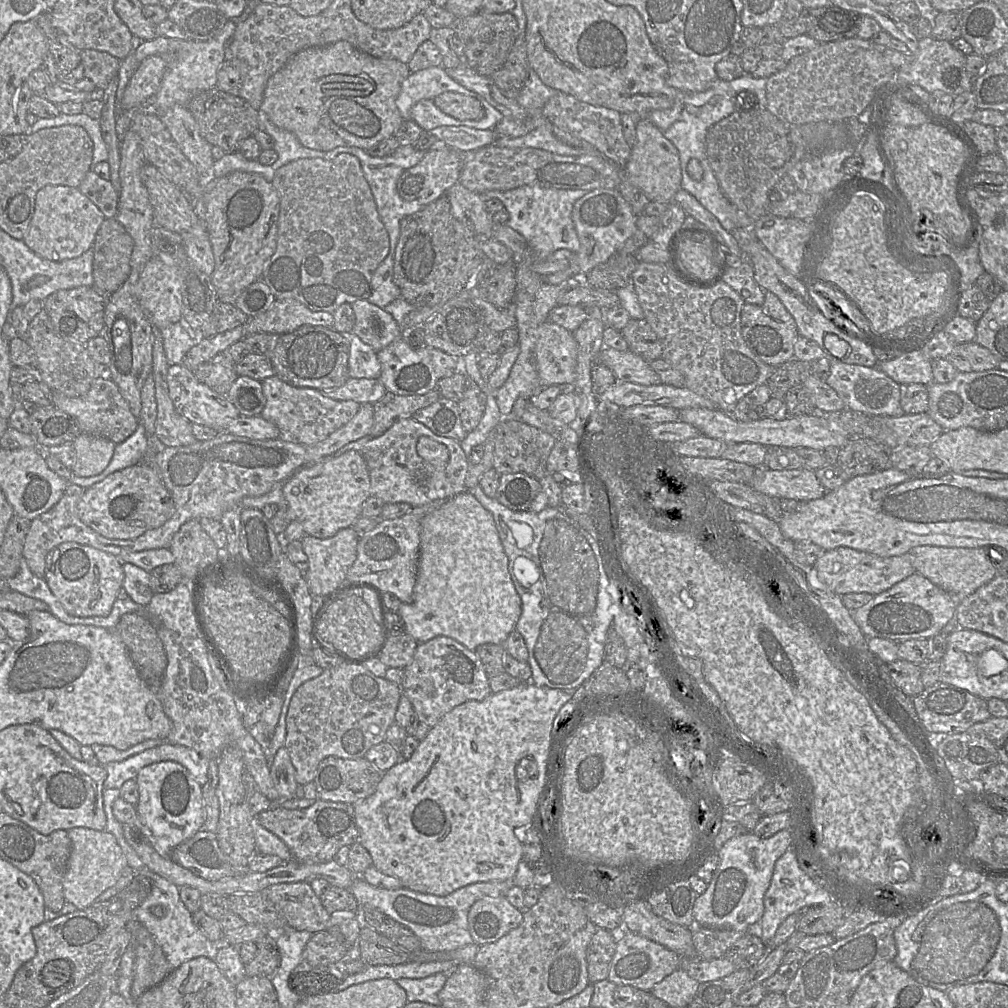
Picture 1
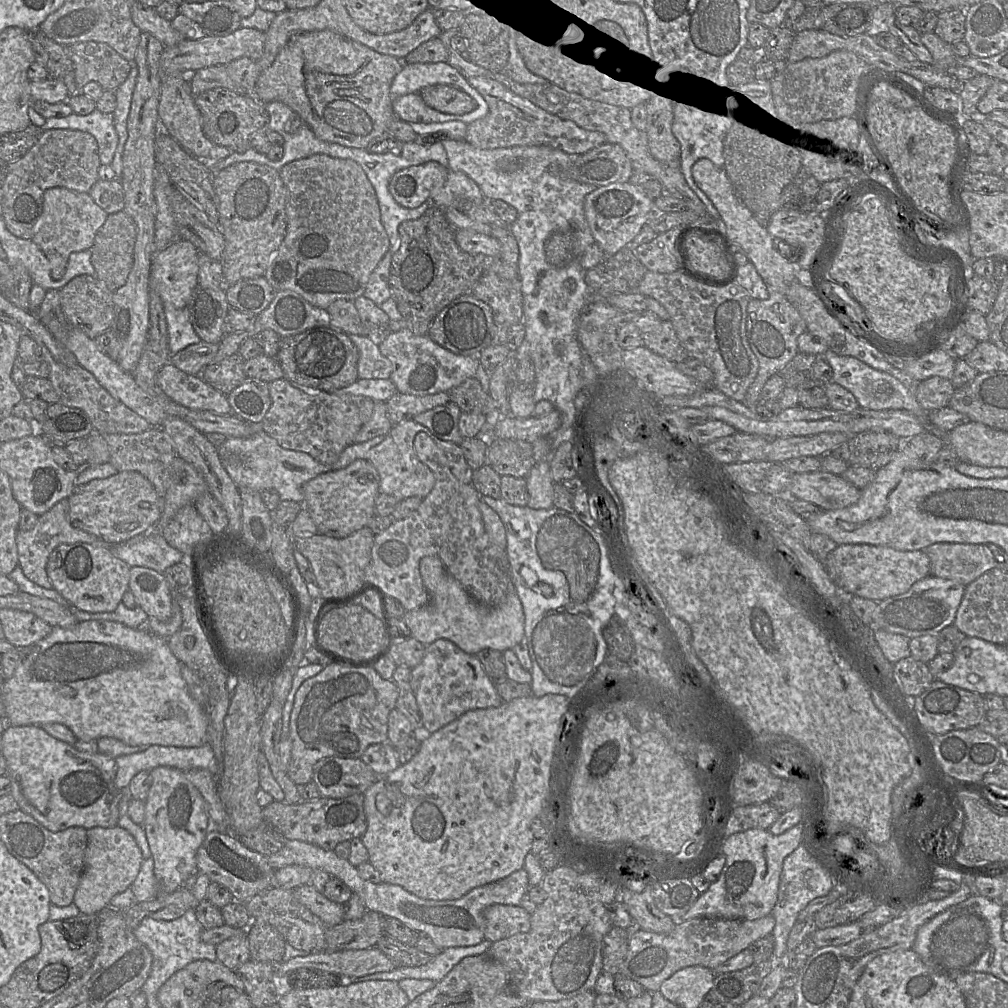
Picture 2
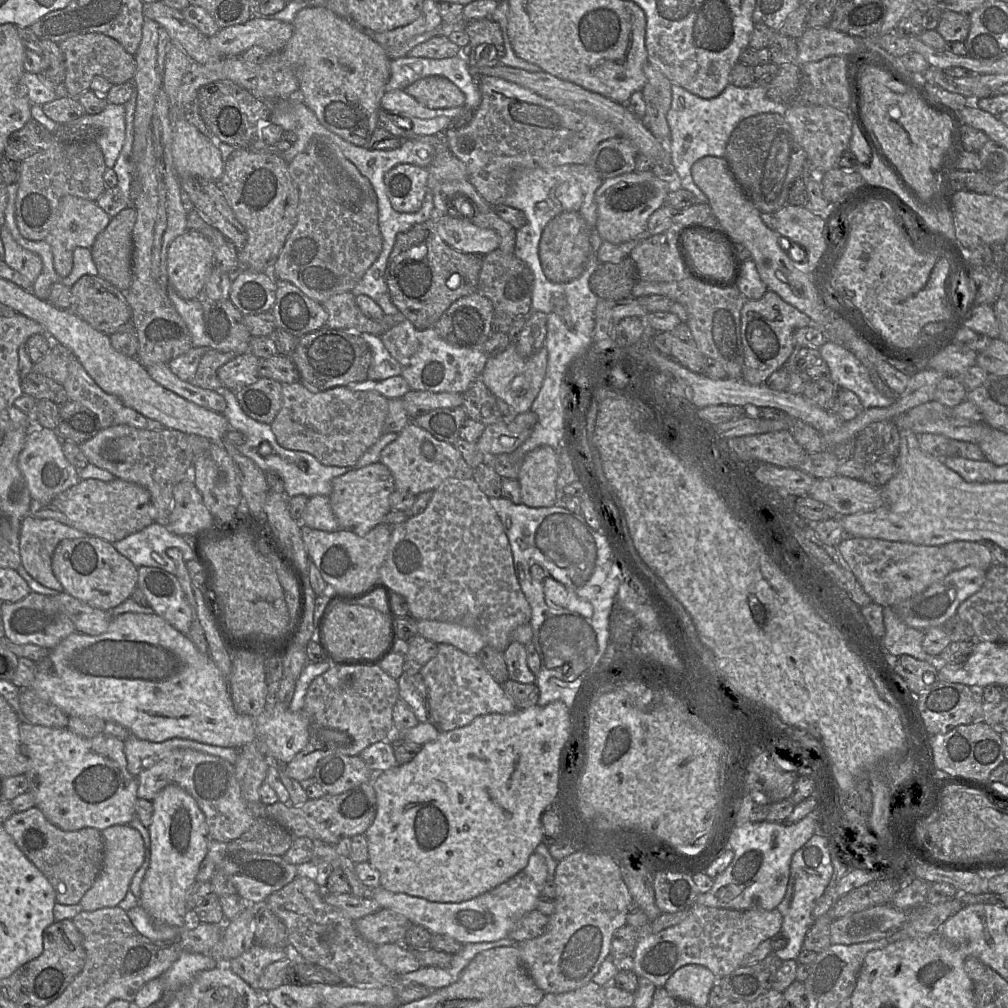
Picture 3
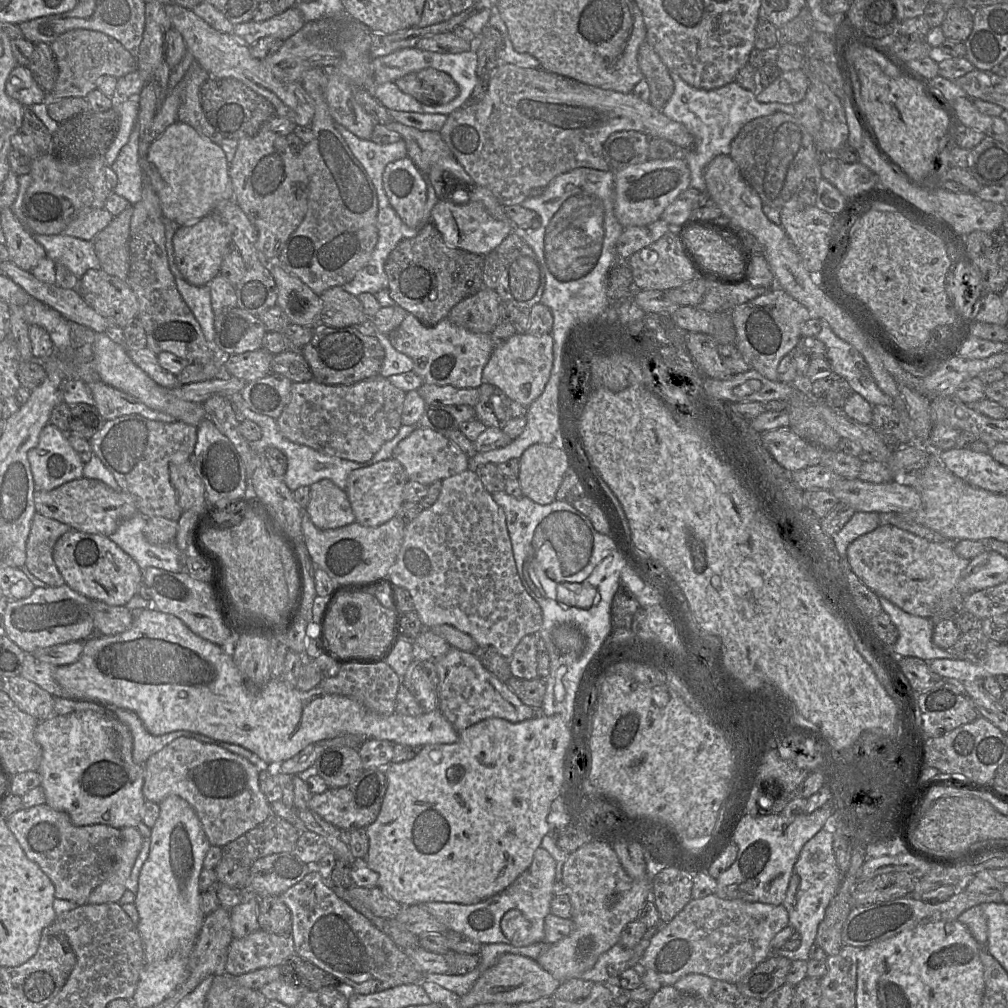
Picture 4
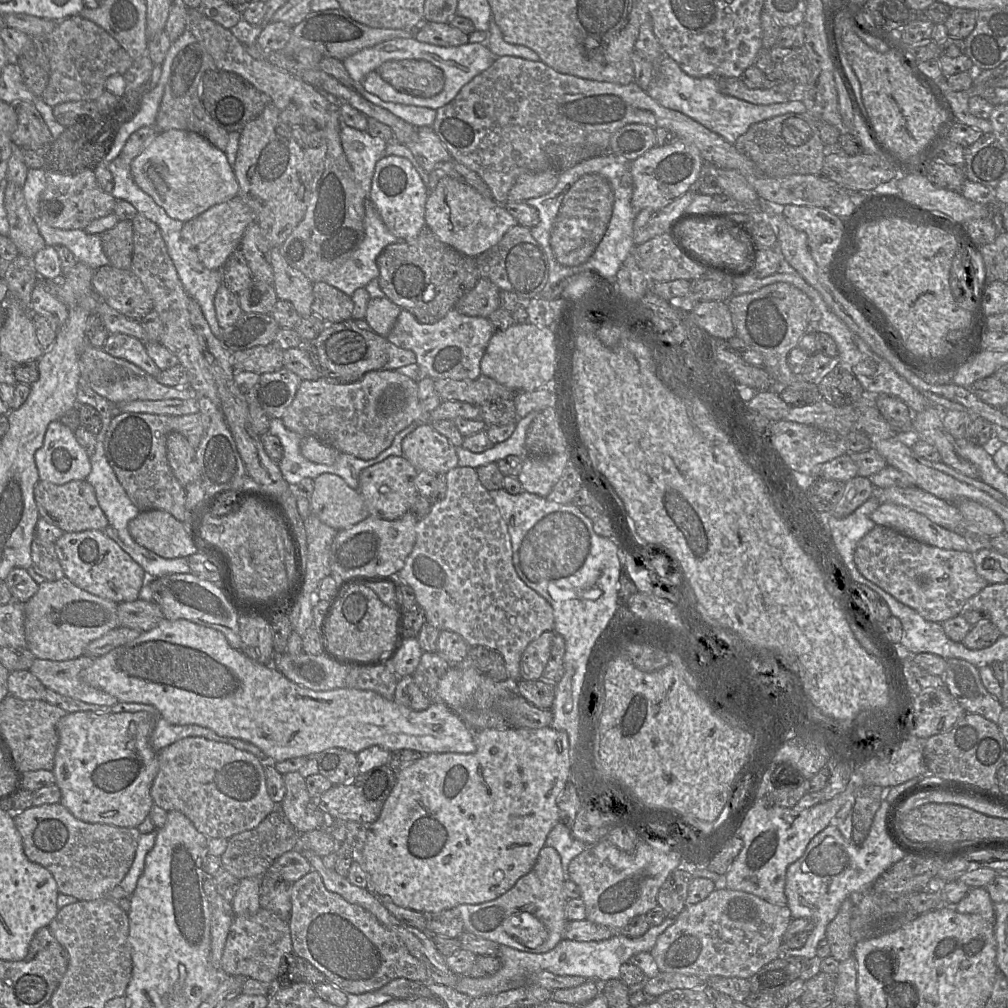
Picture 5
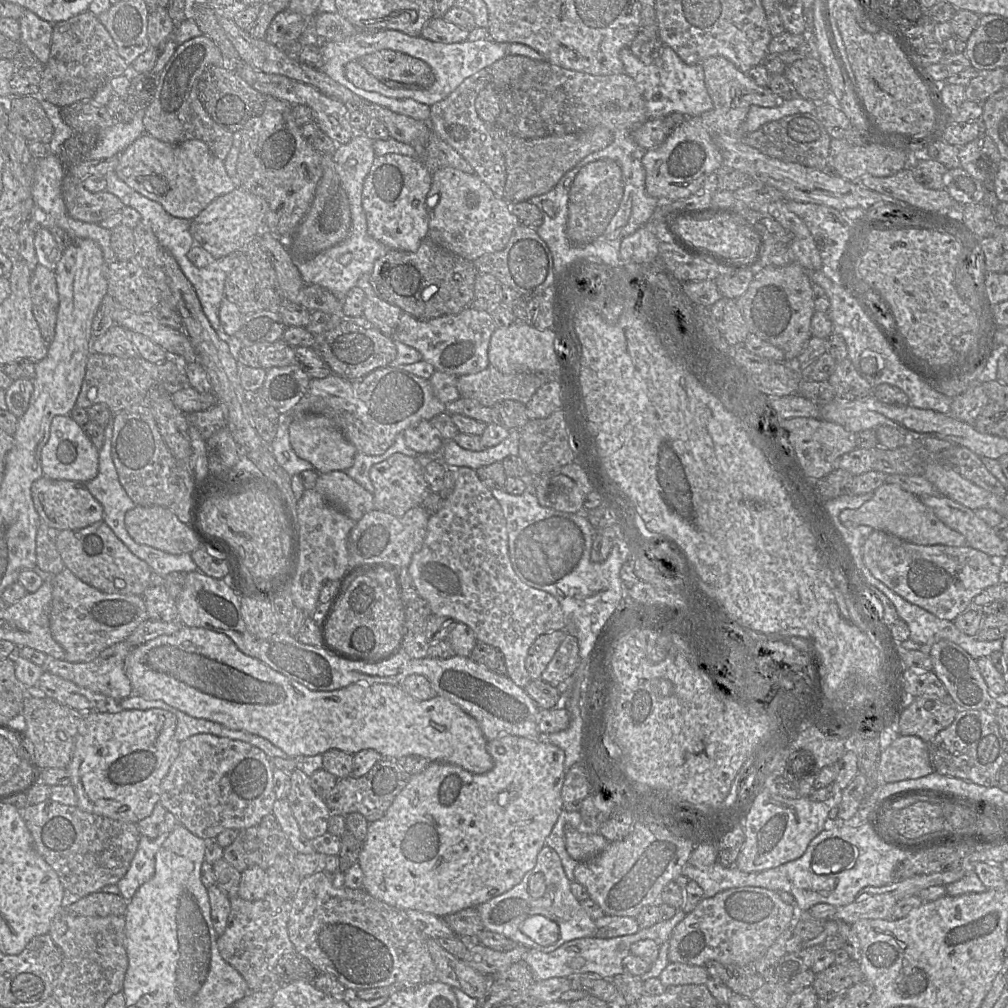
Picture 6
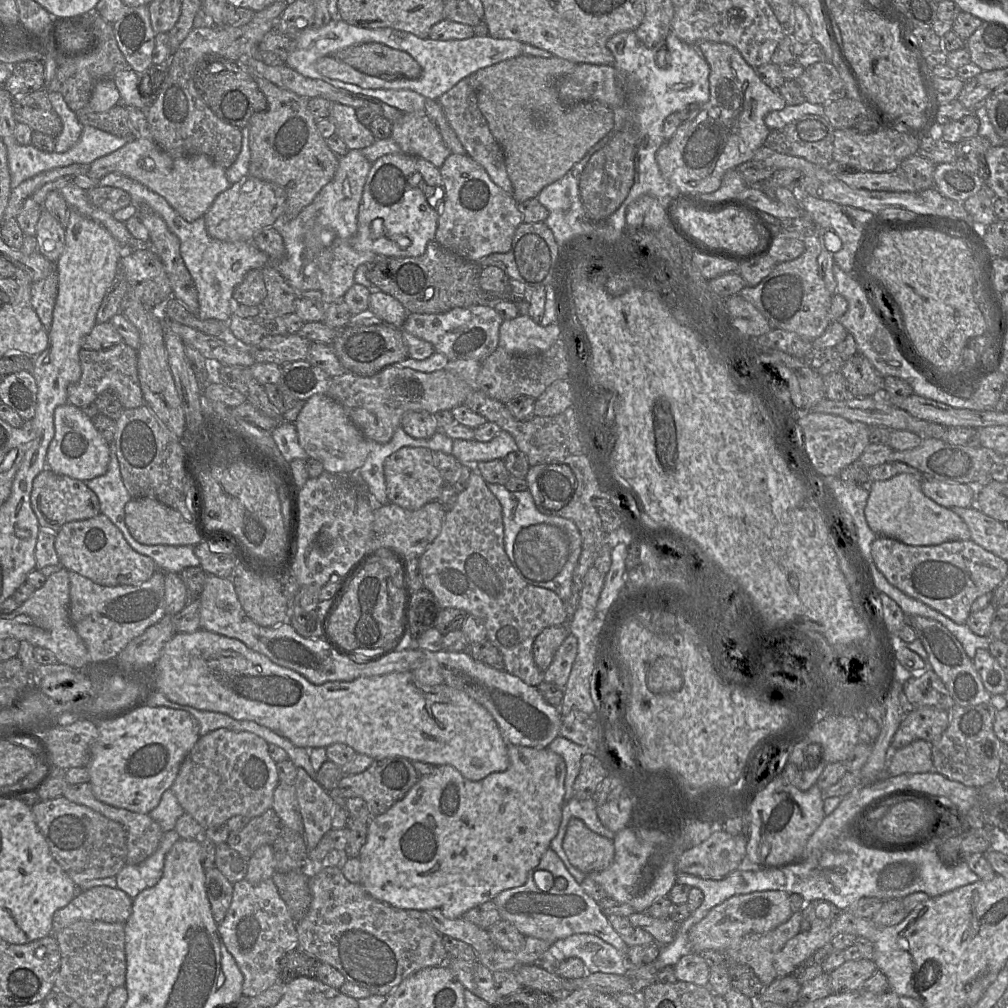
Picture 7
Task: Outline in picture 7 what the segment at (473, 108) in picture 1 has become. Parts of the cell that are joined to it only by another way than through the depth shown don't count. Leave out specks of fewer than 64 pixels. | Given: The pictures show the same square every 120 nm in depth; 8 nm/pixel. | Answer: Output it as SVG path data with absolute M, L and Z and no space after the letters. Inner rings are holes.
M376 42L352 45L331 56L359 72L385 80L418 79L422 73L410 54Z

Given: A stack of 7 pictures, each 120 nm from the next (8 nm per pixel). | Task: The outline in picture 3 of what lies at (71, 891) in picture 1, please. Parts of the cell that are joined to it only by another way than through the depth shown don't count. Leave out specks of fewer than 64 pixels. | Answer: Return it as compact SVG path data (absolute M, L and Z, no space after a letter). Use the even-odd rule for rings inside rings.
M128 824L113 825L101 831L104 841L102 869L92 886L85 892L79 904L83 911L91 912L100 908L115 907L130 890L130 883L143 864L145 847L140 833Z

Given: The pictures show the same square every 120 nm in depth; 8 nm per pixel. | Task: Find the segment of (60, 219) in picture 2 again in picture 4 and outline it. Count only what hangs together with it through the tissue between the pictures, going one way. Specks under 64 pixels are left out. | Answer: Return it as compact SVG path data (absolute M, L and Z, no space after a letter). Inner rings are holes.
M104 207L84 209L69 223L62 234L93 241L95 236L111 223L113 218L114 216Z

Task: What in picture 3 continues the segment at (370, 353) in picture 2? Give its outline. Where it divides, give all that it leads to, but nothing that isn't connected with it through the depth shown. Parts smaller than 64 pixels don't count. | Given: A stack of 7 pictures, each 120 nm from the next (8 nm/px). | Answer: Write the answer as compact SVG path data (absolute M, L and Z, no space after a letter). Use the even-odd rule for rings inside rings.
M369 333L360 334L372 351L372 363L368 370L368 379L380 381L401 374L400 363L392 357L382 342L381 336Z

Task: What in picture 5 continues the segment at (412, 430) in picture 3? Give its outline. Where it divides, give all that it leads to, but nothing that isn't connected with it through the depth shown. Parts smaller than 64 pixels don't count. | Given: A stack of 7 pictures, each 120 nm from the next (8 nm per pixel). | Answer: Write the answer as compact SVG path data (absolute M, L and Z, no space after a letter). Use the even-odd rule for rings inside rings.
M423 423L409 433L402 441L402 456L418 471L435 475L446 474L458 466L456 447L442 434L437 432L431 423Z

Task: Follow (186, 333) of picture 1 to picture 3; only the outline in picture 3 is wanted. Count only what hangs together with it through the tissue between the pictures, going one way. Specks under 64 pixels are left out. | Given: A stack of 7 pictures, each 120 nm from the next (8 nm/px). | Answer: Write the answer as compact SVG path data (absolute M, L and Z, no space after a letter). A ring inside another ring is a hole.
M169 282L167 293L191 333L193 347L209 347L209 339L204 330L203 308L200 301L198 299L186 300L181 298L169 286Z

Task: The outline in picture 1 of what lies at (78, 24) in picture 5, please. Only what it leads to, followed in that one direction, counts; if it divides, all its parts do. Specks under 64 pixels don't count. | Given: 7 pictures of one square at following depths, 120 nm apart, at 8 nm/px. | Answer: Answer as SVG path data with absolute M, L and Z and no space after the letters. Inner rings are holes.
M84 49L80 51L80 57L84 67L84 77L92 81L99 92L105 90L118 74L121 60L107 52Z

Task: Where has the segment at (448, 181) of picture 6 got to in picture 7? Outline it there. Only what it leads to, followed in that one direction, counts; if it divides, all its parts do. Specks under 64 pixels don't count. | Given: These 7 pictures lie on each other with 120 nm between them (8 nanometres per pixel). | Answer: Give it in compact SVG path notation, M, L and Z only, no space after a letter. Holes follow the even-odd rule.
M450 154L439 170L442 186L432 188L425 185L429 198L435 198L440 193L436 205L439 217L434 240L444 249L474 262L492 253L509 251L515 229L523 222L523 215L513 196L497 186L485 169L467 154Z

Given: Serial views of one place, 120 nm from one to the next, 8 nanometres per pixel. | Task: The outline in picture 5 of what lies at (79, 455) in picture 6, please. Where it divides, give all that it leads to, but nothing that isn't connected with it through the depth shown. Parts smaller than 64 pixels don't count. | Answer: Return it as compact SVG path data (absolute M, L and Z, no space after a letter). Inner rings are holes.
M59 420L52 421L48 425L43 445L35 453L35 462L39 479L56 485L73 480L86 480L91 472L90 456L78 443L74 432Z

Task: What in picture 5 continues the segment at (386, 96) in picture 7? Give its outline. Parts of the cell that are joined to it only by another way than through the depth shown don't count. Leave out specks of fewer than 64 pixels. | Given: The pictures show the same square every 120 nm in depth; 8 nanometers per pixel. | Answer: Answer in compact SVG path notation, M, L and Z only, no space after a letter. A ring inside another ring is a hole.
M353 82L351 88L370 103L389 111L416 128L423 126L431 127L435 120L436 110L434 109L384 102L376 95L368 93L362 84L357 82Z

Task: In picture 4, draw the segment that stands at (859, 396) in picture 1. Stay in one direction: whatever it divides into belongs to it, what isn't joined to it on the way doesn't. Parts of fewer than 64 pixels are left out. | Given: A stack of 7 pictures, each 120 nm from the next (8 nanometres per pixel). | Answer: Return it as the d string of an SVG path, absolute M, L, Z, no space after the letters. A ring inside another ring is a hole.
M821 320L817 338L827 348L826 359L832 371L844 378L854 392L859 393L872 406L892 406L893 400L875 383L863 356L849 343L840 339L826 321Z

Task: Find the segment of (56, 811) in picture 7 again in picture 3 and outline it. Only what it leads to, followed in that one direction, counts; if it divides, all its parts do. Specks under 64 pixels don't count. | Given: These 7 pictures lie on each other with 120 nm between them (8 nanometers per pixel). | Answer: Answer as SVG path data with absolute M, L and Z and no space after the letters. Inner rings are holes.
M35 806L15 812L2 825L19 850L50 882L55 890L56 902L64 905L78 904L103 866L104 841L101 831L95 828L61 830L50 823Z

